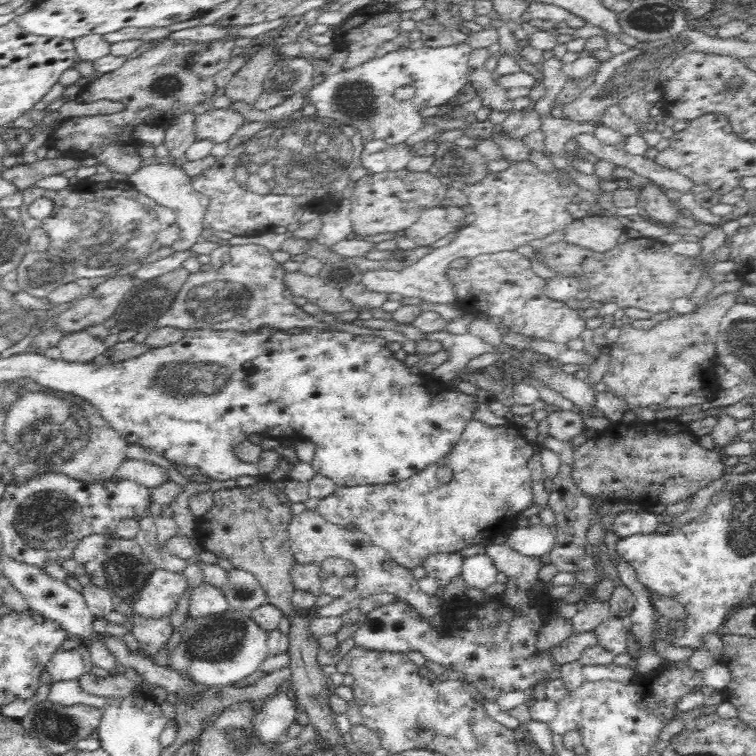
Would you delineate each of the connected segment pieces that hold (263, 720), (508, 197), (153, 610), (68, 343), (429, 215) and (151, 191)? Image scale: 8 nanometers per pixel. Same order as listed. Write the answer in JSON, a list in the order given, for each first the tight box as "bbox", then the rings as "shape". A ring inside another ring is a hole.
[{"bbox":[256,690,298,742],"shape":[[[278,690],[271,697],[269,702],[263,704],[256,718],[256,725],[258,737],[266,742],[278,742],[282,735],[288,734],[288,727],[298,710],[294,700],[288,696],[288,690]]]},{"bbox":[359,161,581,307],"shape":[[[530,161],[510,164],[510,168],[503,172],[491,173],[484,181],[464,186],[462,191],[474,210],[476,220],[469,226],[459,228],[458,237],[454,241],[434,249],[402,270],[364,271],[359,284],[370,292],[385,293],[387,296],[393,294],[404,298],[419,298],[434,305],[459,307],[454,287],[445,278],[444,271],[448,266],[479,254],[514,251],[533,240],[555,238],[559,232],[563,232],[574,221],[566,206],[575,195],[578,196],[581,188],[563,172],[560,163],[552,174],[539,172],[538,166]],[[561,174],[571,179],[572,183],[568,186],[561,185]]]},{"bbox":[131,569,188,618],"shape":[[[155,569],[144,588],[133,598],[131,608],[145,618],[173,617],[186,588],[188,580],[184,573]]]},{"bbox":[57,330,107,363],"shape":[[[87,330],[64,334],[57,347],[61,350],[62,360],[82,363],[93,361],[107,349],[102,339],[90,335]]]},{"bbox":[405,207,457,246],"shape":[[[434,207],[424,210],[417,222],[414,222],[405,232],[406,237],[420,246],[429,246],[444,236],[457,230],[449,221],[447,210],[444,207]]]},{"bbox":[127,164,210,252],"shape":[[[150,164],[138,168],[135,174],[129,176],[127,181],[133,188],[141,194],[154,200],[159,206],[170,209],[178,218],[178,227],[180,227],[180,238],[178,242],[172,245],[173,252],[180,252],[190,249],[191,246],[204,239],[201,237],[203,231],[204,218],[206,217],[210,198],[196,192],[191,184],[190,177],[184,174],[182,166],[176,167],[174,164]]]}]

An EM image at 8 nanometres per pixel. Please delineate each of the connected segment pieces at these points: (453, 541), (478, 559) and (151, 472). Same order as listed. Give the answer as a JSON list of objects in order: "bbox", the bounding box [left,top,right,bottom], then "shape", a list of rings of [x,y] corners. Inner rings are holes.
[{"bbox":[316,417,536,570],"shape":[[[472,417],[463,426],[462,435],[454,448],[418,474],[400,482],[336,487],[332,494],[319,500],[316,509],[332,524],[355,524],[358,530],[371,538],[374,545],[386,550],[392,560],[408,570],[423,566],[431,554],[458,553],[484,541],[500,540],[506,529],[514,526],[516,518],[535,504],[532,499],[534,482],[528,470],[528,460],[536,453],[536,448],[525,440],[522,429],[509,421],[502,426],[488,426]],[[442,466],[450,467],[454,472],[448,484],[440,484],[436,478],[436,471]]]},{"bbox":[461,552,497,590],"shape":[[[483,552],[466,557],[461,568],[461,576],[464,578],[465,586],[478,588],[478,590],[484,590],[484,588],[494,584],[497,574],[497,566]]]},{"bbox":[117,459,169,491],"shape":[[[126,459],[117,470],[117,474],[126,480],[137,482],[150,491],[156,491],[169,478],[165,469],[141,460]]]}]

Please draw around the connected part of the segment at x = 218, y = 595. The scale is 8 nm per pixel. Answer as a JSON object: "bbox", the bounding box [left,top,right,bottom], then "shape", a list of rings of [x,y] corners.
{"bbox":[189,582,230,619],"shape":[[[206,582],[193,588],[190,595],[189,618],[202,619],[230,608],[220,588]]]}

